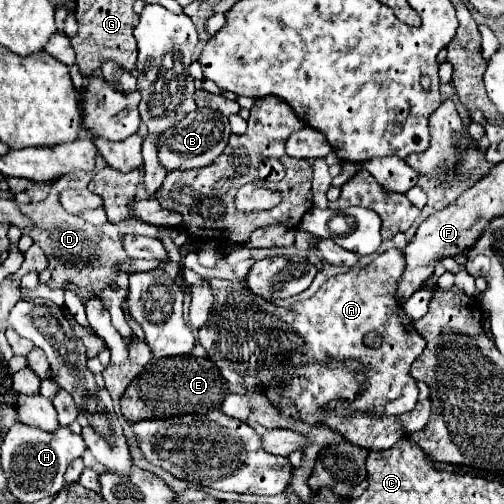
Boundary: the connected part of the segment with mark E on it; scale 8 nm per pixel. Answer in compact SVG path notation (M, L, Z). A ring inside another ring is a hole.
M152 358L142 368L142 374L138 374L138 378L134 378L120 396L120 412L128 422L154 420L174 414L192 414L200 410L220 410L226 396L226 380L218 372L216 364L208 358Z

